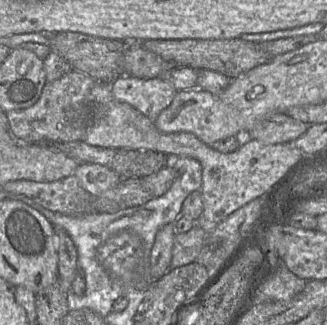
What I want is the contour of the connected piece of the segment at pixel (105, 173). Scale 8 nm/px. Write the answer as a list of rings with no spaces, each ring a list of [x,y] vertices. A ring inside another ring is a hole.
[[[81,163],[74,171],[80,185],[93,196],[100,196],[115,187],[122,178],[110,168],[92,163]]]

